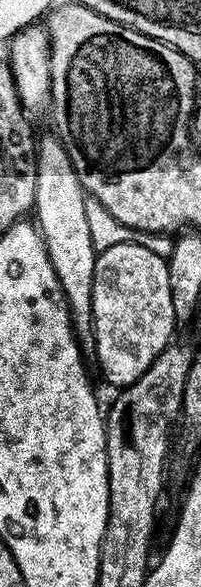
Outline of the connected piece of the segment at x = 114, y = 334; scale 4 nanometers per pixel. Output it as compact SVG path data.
M115 244L115 248L100 251L95 260L95 284L91 296L93 305L93 335L97 345L95 361L101 365L105 378L116 388L127 388L151 368L155 356L170 345L175 327L173 305L171 304L171 280L169 264L151 248L139 244Z

